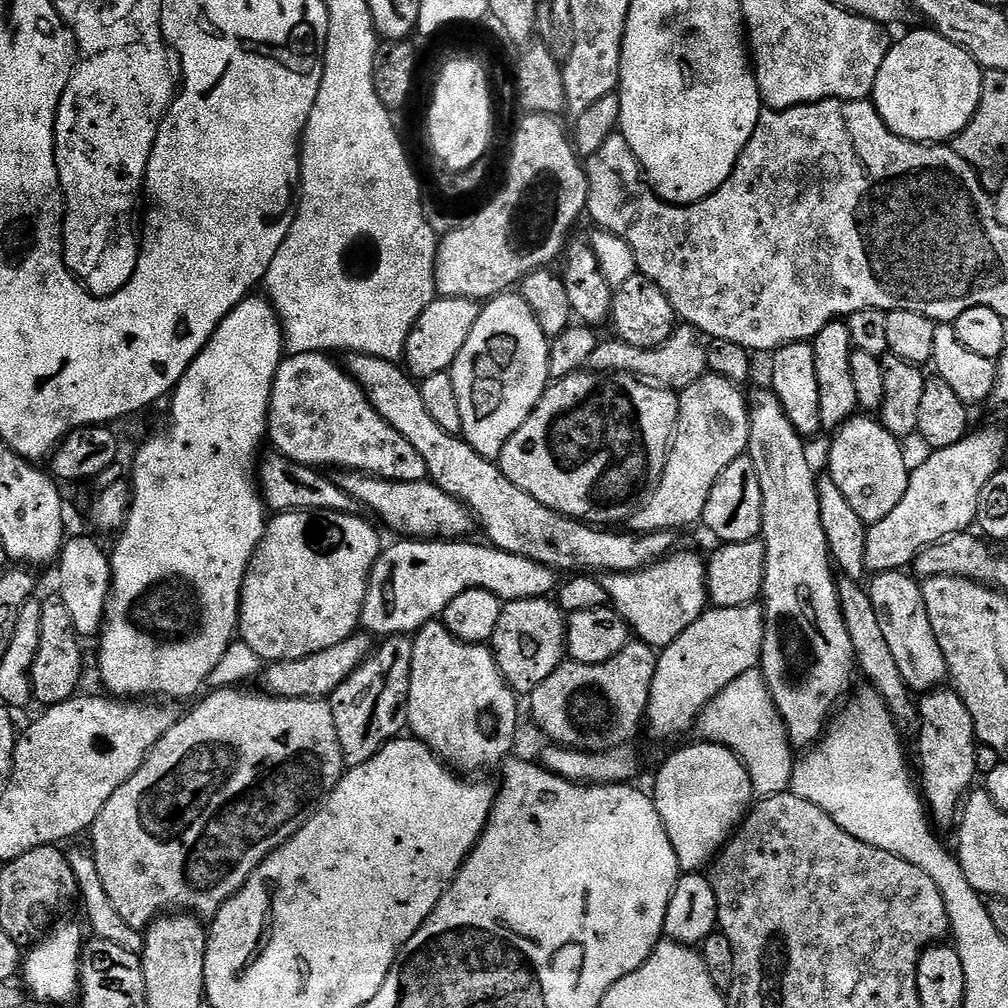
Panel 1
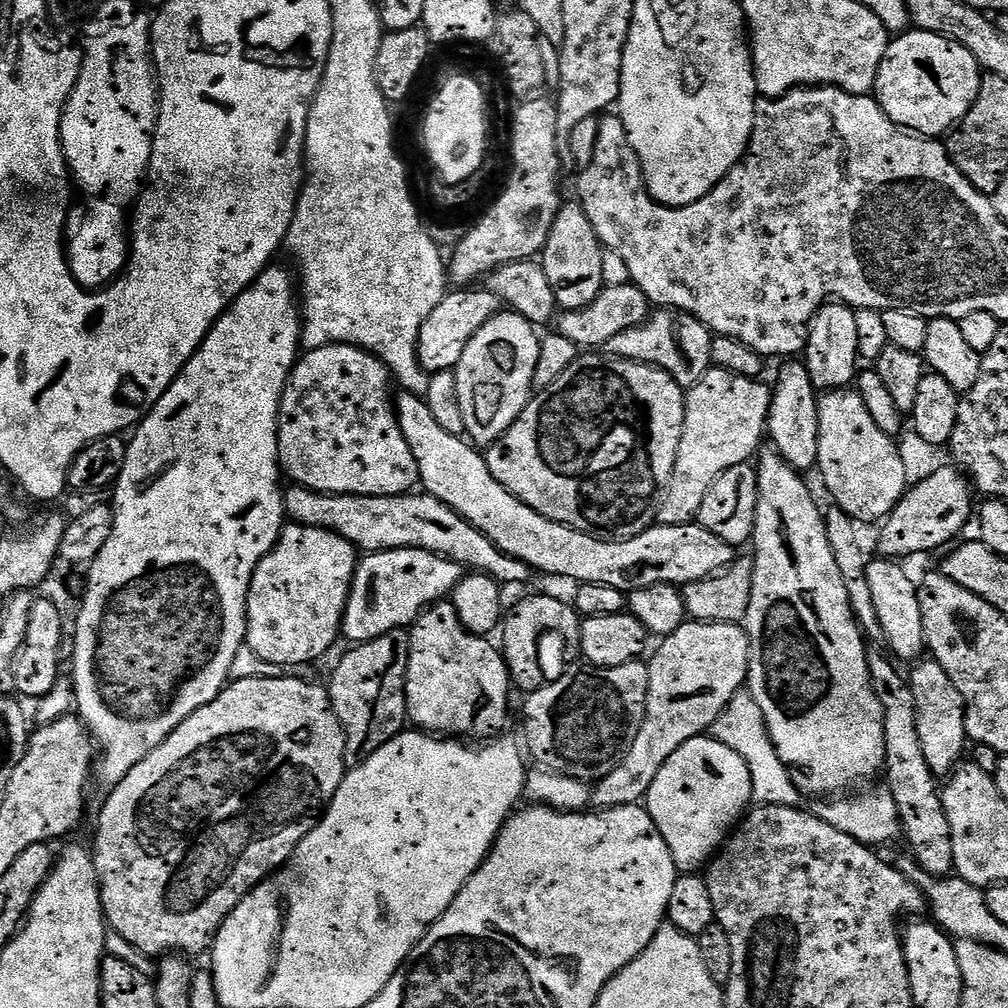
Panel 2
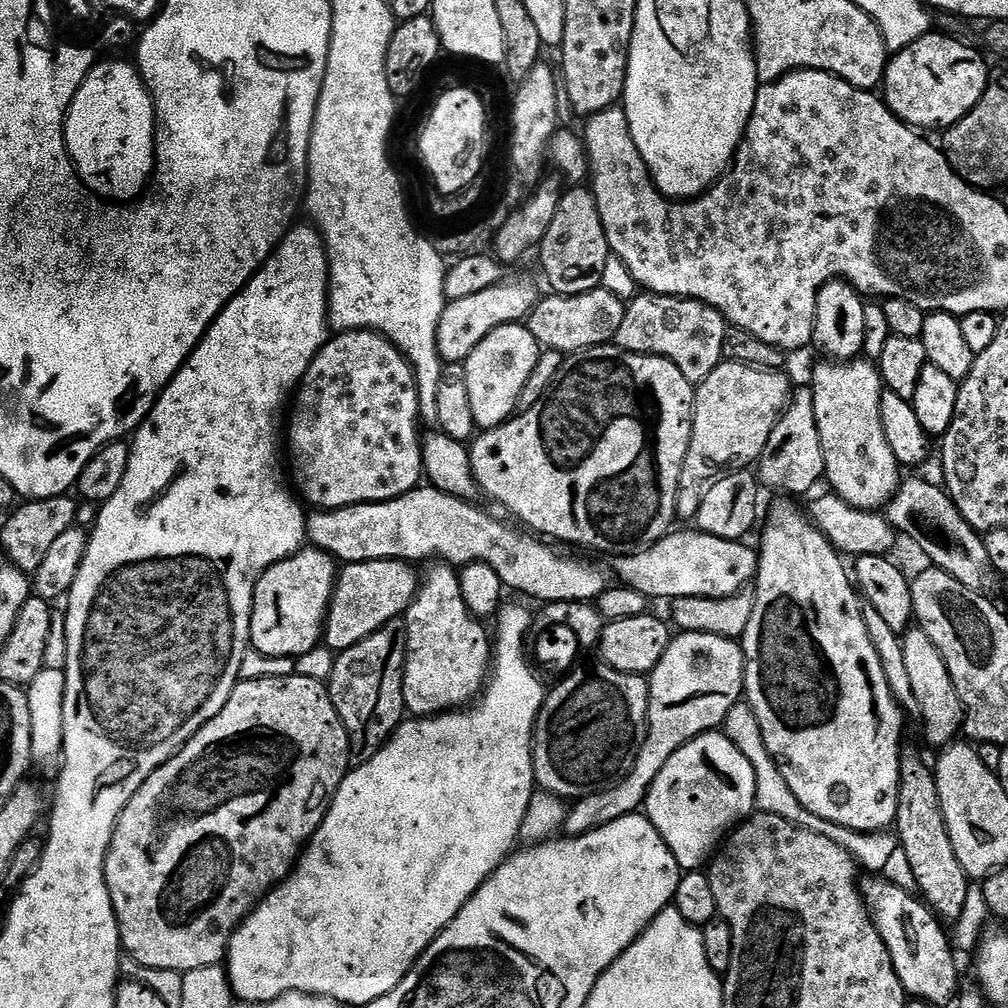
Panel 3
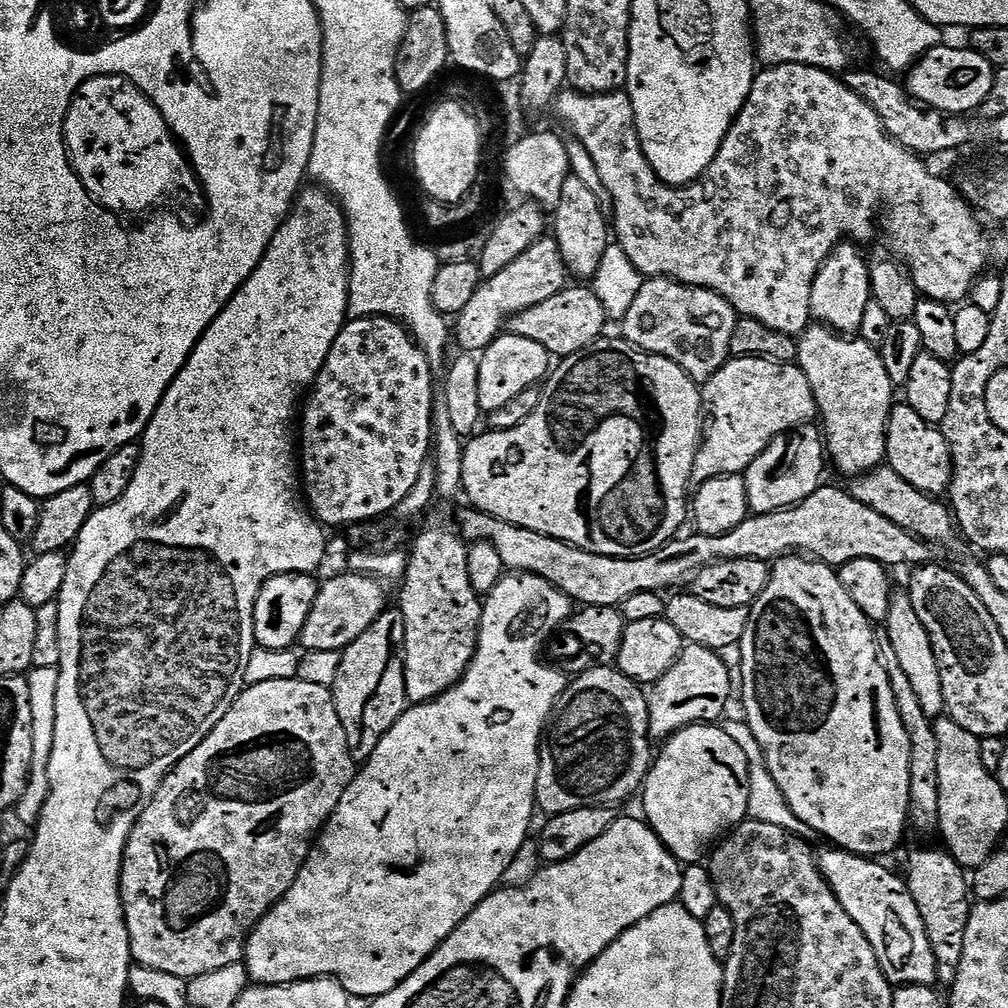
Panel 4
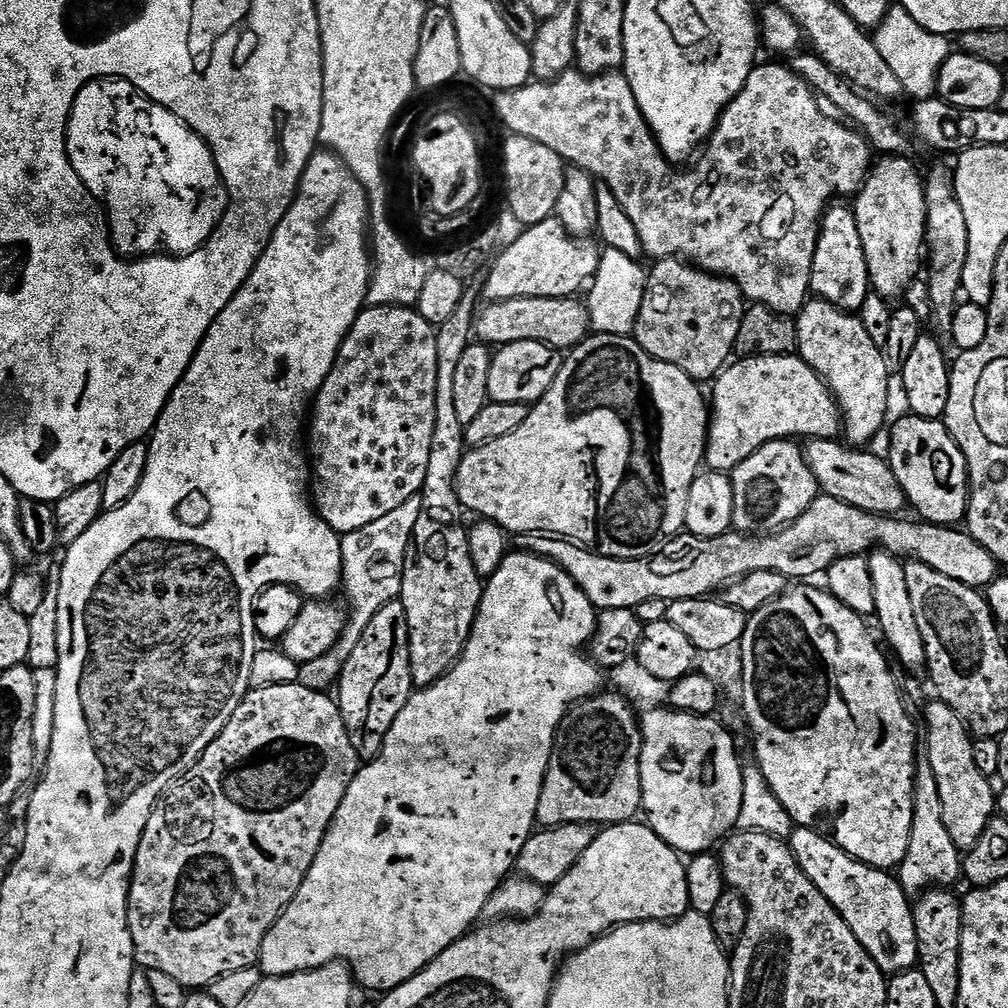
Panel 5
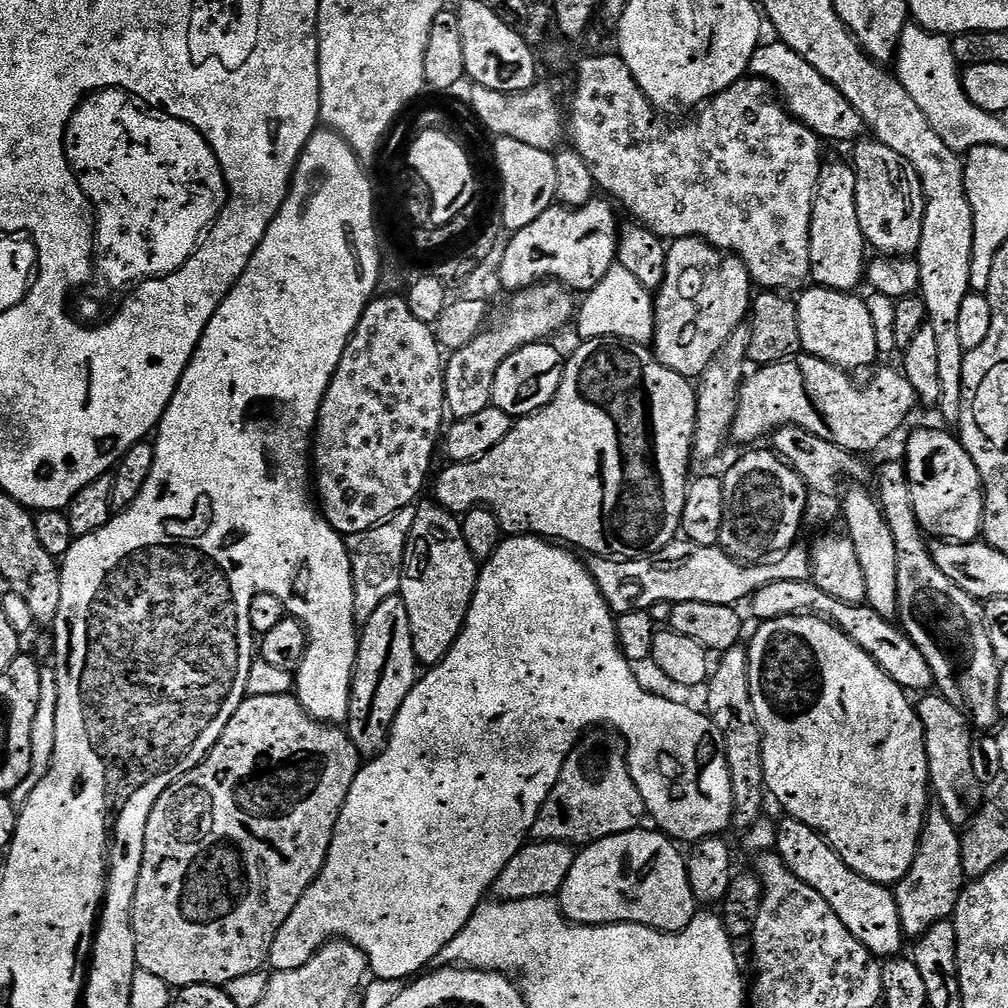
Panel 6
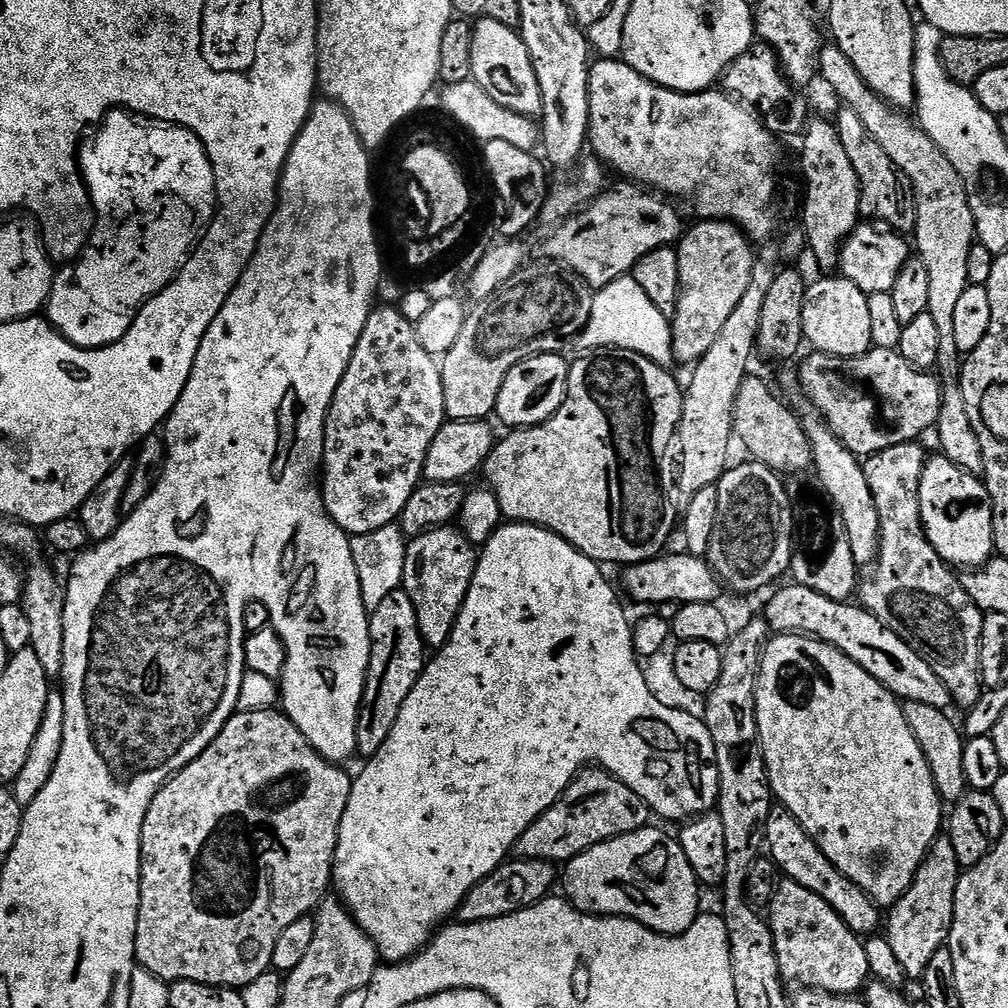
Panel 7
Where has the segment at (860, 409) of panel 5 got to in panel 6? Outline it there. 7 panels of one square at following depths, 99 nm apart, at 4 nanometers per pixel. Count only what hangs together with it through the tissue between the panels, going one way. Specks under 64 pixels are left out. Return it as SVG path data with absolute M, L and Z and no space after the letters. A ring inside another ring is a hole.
M808 286L799 293L796 309L798 310L800 347L807 355L830 362L836 368L841 368L842 371L849 374L856 374L859 368L870 367L869 369L871 369L877 363L875 360L878 359L878 342L874 342L874 322L870 319L867 299L861 298L859 300L852 292L839 292L819 286Z

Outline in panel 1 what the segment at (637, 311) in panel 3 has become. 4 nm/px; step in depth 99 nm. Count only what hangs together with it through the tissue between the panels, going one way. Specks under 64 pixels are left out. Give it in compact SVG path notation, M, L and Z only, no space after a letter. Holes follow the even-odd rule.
M681 323L673 330L669 340L653 348L639 348L630 346L619 338L611 339L601 339L594 354L590 354L587 367L591 371L639 376L645 382L651 381L656 387L667 388L677 394L684 392L686 386L694 386L694 382L698 382L698 378L708 372L708 344L691 324Z

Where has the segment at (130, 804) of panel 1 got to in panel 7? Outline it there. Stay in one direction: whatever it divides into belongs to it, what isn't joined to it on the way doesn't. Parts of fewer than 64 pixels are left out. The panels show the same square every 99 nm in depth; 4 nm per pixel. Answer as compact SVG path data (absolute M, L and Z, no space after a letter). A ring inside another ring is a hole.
M271 708L270 710L254 710L253 712L237 711L232 715L222 726L218 738L214 738L214 742L210 742L210 746L206 746L206 750L202 750L202 754L198 758L194 758L194 762L190 762L190 766L182 769L177 776L170 777L158 790L154 802L150 802L150 810L146 814L144 825L142 826L142 834L140 835L140 905L138 906L138 926L136 927L137 965L165 982L189 980L190 982L213 984L216 988L235 988L237 990L244 989L250 982L254 982L254 978L258 978L262 973L269 971L272 968L274 948L278 941L283 940L284 935L287 932L291 932L294 925L308 918L304 916L310 915L311 912L313 915L333 887L332 866L336 862L338 830L342 826L342 814L346 814L346 806L350 802L350 790L352 789L353 782L353 777L351 775L347 776L343 772L344 770L341 765L331 764L326 758L322 758L322 754L318 754L314 750L314 746L310 746L310 742L306 742L302 730L298 730L298 726L294 726L294 722L288 716L284 715L283 711Z

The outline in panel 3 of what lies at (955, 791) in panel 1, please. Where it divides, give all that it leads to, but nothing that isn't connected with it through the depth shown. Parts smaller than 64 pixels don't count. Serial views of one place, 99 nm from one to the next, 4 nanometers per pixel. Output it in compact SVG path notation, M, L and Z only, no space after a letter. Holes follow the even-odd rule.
M918 626L909 627L903 633L900 653L902 663L906 665L906 675L910 678L914 708L920 711L920 720L924 723L924 740L933 744L936 750L943 749L961 735L964 722L964 708L954 690L950 672L946 670L946 662L942 654L938 654L938 646L934 646L934 642L930 642L928 635Z

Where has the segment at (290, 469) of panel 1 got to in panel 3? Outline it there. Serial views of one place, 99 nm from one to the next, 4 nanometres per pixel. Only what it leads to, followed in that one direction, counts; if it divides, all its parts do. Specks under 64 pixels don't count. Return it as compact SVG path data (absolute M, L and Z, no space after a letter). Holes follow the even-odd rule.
M417 486L401 496L393 496L387 500L375 500L369 504L355 504L345 508L329 508L312 510L307 513L307 539L311 547L321 548L341 565L352 563L374 562L375 560L402 560L417 562L443 562L449 566L466 564L485 564L498 574L505 589L521 592L532 600L540 600L544 604L558 602L595 602L610 586L610 580L596 564L587 564L584 560L575 560L572 556L563 556L555 552L551 543L529 534L527 531L515 532L508 524L495 520L488 512L479 508L479 503L463 500L457 496L446 494L431 486Z

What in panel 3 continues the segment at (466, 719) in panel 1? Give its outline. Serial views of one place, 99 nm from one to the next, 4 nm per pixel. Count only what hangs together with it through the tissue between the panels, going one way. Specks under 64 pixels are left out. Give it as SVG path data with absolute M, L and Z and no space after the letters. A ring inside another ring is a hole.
M436 562L431 565L432 568L428 573L423 574L422 583L417 587L416 596L412 600L412 605L408 611L404 613L402 619L406 626L406 634L408 635L408 655L404 658L404 707L413 717L423 718L425 716L434 716L443 714L453 710L463 709L465 706L471 705L473 701L479 697L487 684L492 667L492 657L494 655L494 644L490 639L490 632L483 628L481 621L473 616L472 611L466 606L466 598L462 598L462 586L460 578L455 567L449 566L443 562Z

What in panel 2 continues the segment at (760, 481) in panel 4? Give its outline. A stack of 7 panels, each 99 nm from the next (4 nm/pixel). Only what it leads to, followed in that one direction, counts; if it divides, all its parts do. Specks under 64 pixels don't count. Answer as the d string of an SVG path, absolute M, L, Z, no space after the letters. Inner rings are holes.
M784 362L780 373L776 376L776 384L772 388L772 405L768 411L767 439L791 468L797 472L807 473L807 468L817 467L818 438L820 423L818 422L818 390L803 362Z

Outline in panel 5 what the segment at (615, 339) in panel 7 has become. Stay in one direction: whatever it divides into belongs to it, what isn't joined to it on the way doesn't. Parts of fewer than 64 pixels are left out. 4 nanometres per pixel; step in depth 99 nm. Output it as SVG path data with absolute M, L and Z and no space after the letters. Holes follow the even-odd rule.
M604 248L601 251L598 270L590 281L586 295L588 322L593 333L602 336L633 335L646 279L645 269L640 269L640 266L639 261L630 259L617 248Z

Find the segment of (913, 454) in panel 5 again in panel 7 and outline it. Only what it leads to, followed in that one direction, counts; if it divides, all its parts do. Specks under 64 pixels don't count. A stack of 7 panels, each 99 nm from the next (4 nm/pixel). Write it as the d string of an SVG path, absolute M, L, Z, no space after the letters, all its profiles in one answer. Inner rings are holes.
M943 454L935 455L925 459L920 483L920 517L924 523L924 536L945 564L960 570L978 568L993 559L996 547L988 487L977 473L962 470Z

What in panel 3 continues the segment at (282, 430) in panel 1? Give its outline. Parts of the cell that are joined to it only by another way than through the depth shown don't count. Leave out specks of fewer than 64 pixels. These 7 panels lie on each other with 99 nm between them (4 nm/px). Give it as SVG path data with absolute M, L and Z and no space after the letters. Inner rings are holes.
M341 332L333 335L324 345L324 349L310 362L310 370L306 370L304 381L294 393L294 403L290 408L290 419L286 424L286 456L292 459L290 464L290 480L295 491L311 507L316 510L329 508L345 508L355 504L369 504L375 500L387 500L393 496L401 496L403 492L417 487L424 476L424 450L422 447L422 421L420 403L418 402L418 386L414 378L414 370L408 359L391 344L381 332Z

